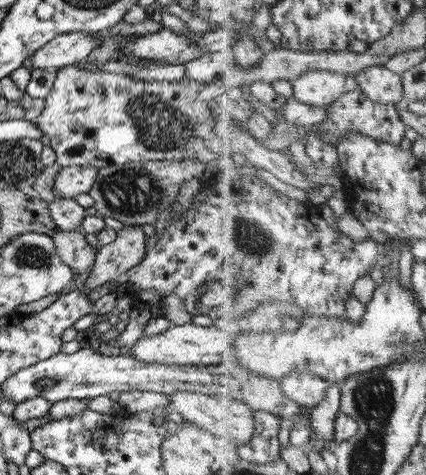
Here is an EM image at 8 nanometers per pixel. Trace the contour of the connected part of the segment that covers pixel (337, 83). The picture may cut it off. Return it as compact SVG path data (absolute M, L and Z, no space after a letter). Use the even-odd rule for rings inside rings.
M330 71L306 72L292 82L292 96L304 104L326 108L348 92L349 79Z

